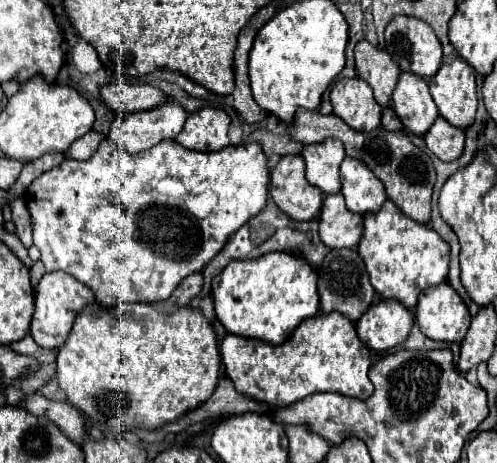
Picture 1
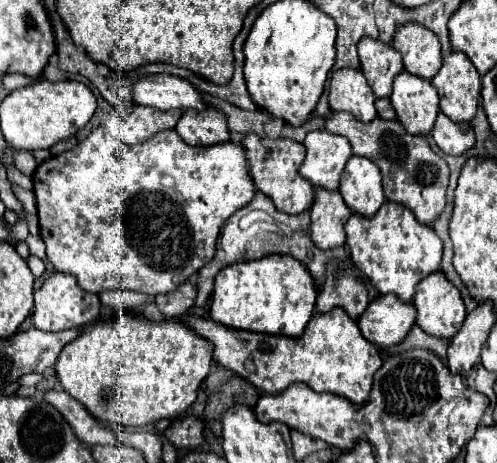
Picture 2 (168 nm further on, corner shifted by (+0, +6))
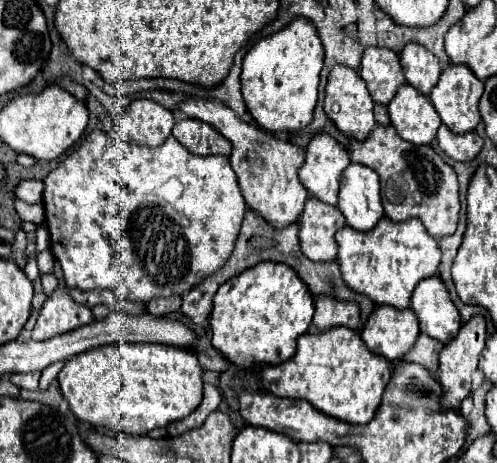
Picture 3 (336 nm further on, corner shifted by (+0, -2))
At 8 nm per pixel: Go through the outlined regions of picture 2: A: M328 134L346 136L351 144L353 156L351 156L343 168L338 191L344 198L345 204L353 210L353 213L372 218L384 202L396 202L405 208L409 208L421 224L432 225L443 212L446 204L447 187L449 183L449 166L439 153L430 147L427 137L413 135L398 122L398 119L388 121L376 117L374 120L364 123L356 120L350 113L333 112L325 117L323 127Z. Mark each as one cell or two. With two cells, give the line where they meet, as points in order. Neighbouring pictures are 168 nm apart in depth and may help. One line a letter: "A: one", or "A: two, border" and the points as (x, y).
A: two, border (353, 155), (362, 155), (369, 159), (379, 170), (382, 191), (387, 200)

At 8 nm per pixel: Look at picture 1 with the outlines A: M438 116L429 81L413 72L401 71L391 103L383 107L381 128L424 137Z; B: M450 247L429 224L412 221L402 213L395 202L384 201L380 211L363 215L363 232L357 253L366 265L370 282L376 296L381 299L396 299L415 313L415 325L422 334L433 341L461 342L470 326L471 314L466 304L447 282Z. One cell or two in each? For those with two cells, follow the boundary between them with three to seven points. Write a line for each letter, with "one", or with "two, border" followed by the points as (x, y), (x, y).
A: two, border (390, 104), (397, 117), (403, 130)
B: two, border (446, 281), (444, 280), (436, 285), (425, 288), (418, 295), (414, 309)

